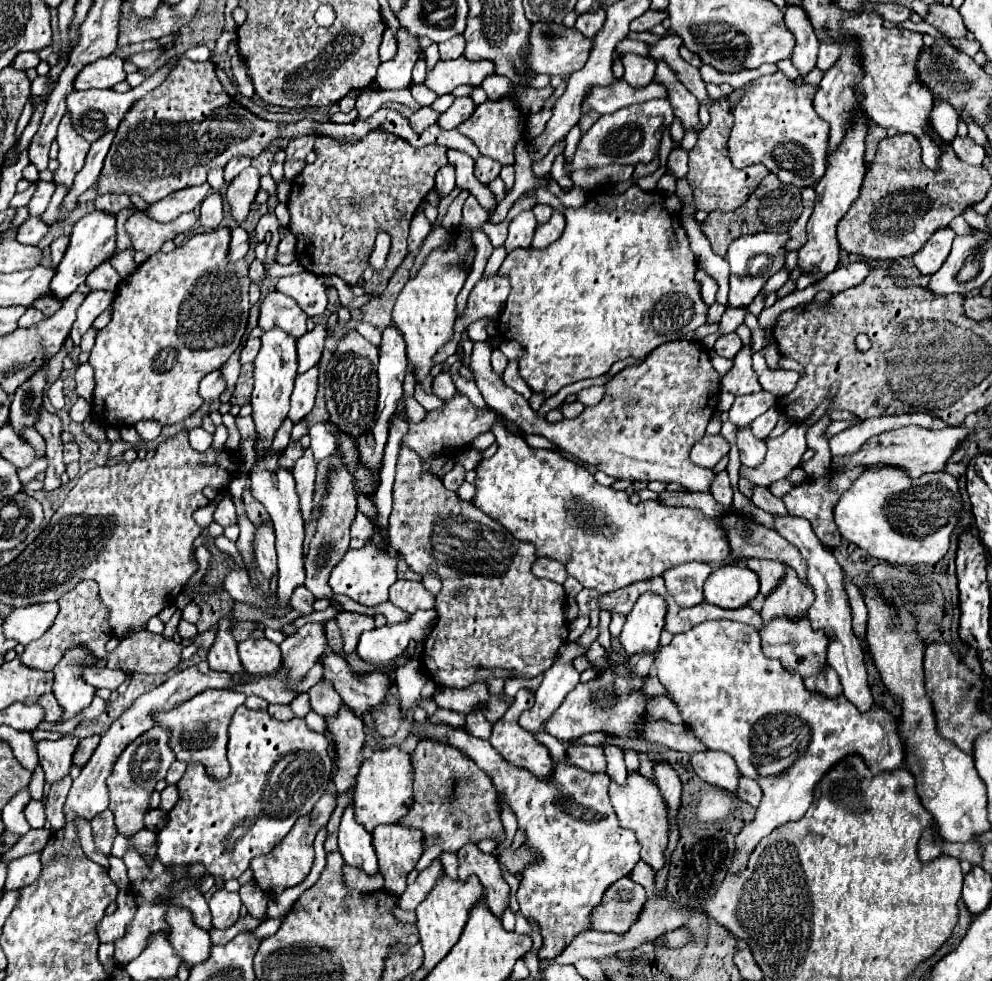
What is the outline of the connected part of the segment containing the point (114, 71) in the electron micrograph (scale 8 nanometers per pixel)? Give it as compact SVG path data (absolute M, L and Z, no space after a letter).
M118 56L100 58L92 64L88 64L74 80L76 90L88 90L88 88L112 88L114 84L126 80L126 72L122 68L124 60Z

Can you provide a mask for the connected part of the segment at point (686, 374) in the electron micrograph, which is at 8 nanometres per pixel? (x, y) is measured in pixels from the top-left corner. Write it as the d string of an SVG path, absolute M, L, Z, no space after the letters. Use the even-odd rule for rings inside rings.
M488 340L474 342L470 370L490 408L512 420L524 434L546 436L556 448L596 466L618 480L678 482L692 492L710 492L716 480L714 470L700 468L688 460L692 444L702 440L704 430L718 406L720 376L710 364L708 350L700 342L674 340L656 348L640 364L628 366L604 386L606 394L596 406L586 406L580 416L550 424L540 418L518 392L504 386L490 366L492 348Z

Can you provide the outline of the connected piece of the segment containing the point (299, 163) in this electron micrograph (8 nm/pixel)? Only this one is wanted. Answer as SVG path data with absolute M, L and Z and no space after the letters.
M288 160L284 162L284 176L287 180L293 181L305 167L305 160Z

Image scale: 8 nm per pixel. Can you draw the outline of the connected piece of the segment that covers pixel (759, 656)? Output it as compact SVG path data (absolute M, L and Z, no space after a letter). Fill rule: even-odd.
M714 620L702 622L690 628L688 632L676 634L668 646L662 646L656 654L658 678L668 690L668 696L678 706L684 724L692 730L692 734L712 750L728 752L740 770L740 774L752 778L762 788L762 802L752 822L748 822L736 838L736 856L728 872L738 872L744 868L748 854L756 848L758 840L768 836L776 826L786 824L790 820L800 820L812 802L812 790L820 776L832 768L832 764L840 762L846 754L864 756L872 774L900 768L906 762L906 742L900 736L900 716L892 716L884 708L872 708L868 712L858 712L858 708L848 702L844 696L824 698L816 692L810 692L802 684L802 676L794 670L782 666L776 658L766 658L760 648L760 636L756 636L756 628L742 622L732 620ZM798 752L794 764L798 764L798 776L786 776L786 772L776 776L760 776L756 756L770 754L774 758L784 758Z

